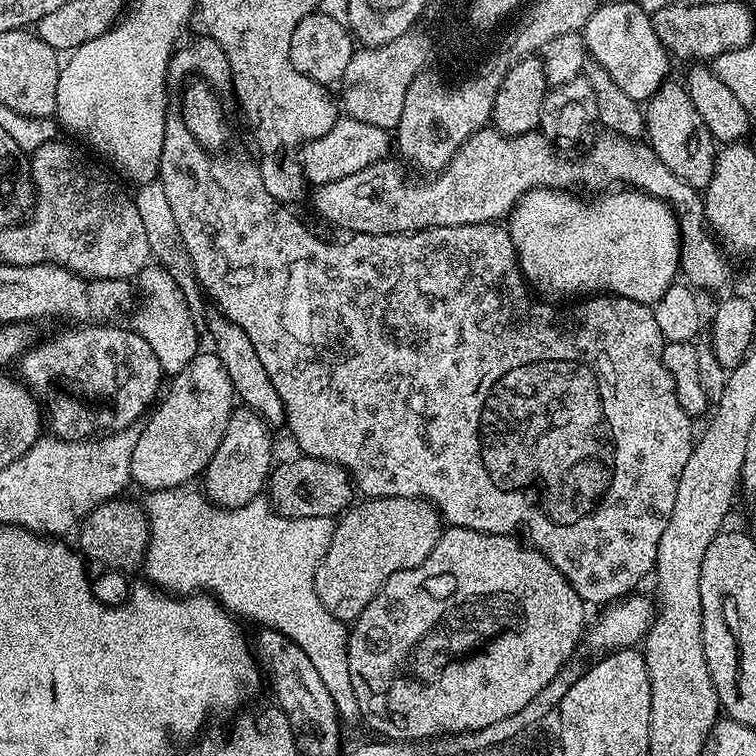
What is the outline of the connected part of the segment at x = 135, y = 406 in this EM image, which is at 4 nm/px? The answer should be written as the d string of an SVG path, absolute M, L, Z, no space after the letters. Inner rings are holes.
M108 322L99 326L68 326L65 332L60 332L49 340L41 339L20 357L19 379L29 392L43 398L46 424L47 427L48 424L52 427L50 432L53 437L91 441L101 434L122 431L133 427L137 423L135 420L140 415L143 417L157 403L162 392L162 373L158 358L154 358L154 350L150 350L146 338L142 338L131 327L112 327L116 326Z

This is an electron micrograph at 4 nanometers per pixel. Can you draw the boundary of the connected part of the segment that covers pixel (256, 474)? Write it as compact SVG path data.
M243 406L237 407L228 419L226 434L218 450L202 473L203 491L217 508L241 508L265 491L274 467L270 425L258 413Z

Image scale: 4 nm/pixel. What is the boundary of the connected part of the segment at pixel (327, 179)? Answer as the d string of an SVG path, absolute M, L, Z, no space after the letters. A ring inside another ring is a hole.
M341 118L326 134L316 140L309 140L302 148L304 178L309 185L319 186L338 182L338 178L346 178L346 174L358 174L358 170L378 164L390 152L390 132L387 128L379 128L361 120Z

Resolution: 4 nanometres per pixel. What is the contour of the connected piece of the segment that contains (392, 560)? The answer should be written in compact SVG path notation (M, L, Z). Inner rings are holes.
M377 496L360 503L364 504L349 507L335 521L328 553L316 571L316 593L322 606L331 616L345 622L355 622L391 576L426 562L442 531L442 517L436 505L426 500Z

